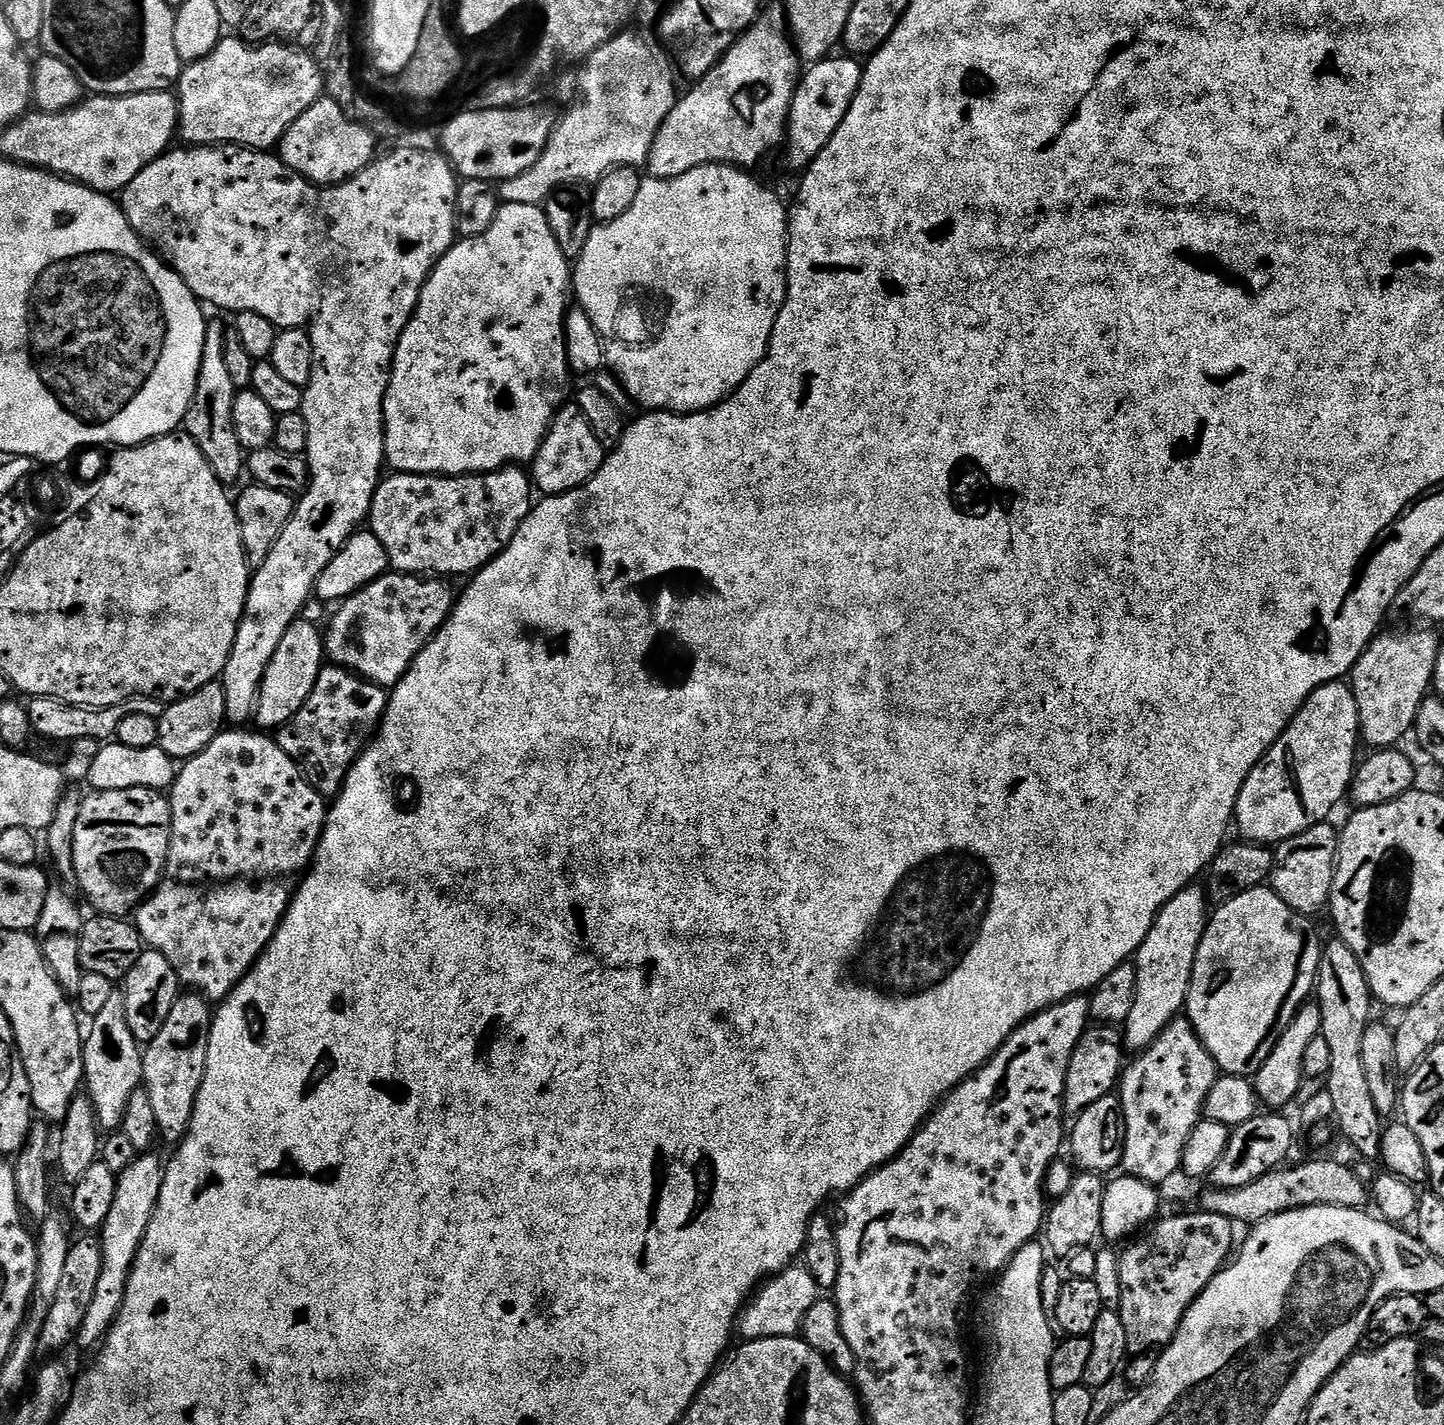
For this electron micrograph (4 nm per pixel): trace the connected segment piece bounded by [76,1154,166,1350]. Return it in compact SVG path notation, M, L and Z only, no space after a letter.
M137 1155L136 1160L130 1162L130 1166L126 1166L126 1170L119 1172L116 1177L114 1207L110 1210L106 1222L98 1229L98 1239L102 1246L102 1275L98 1277L98 1287L94 1289L94 1302L90 1302L86 1318L82 1322L82 1330L76 1336L76 1344L79 1347L99 1349L122 1310L136 1255L142 1246L142 1238L146 1238L150 1218L154 1218L158 1194L162 1194L166 1164L163 1159L160 1161L152 1155Z

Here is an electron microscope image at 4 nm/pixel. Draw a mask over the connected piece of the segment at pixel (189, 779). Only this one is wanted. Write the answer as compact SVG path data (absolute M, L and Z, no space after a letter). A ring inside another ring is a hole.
M248 730L221 731L220 735L214 738L214 742L206 746L206 750L183 761L170 789L172 841L168 851L168 865L164 867L164 879L160 881L156 891L134 913L134 923L145 945L151 951L166 954L170 966L174 966L180 983L185 989L199 992L201 996L208 997L212 1002L224 1001L242 982L246 973L256 965L256 959L267 950L282 918L288 913L288 906L296 895L298 882L304 879L312 860L316 857L316 847L324 833L324 825L328 823L329 805L325 797L321 796L318 790L314 790L314 786L310 786L310 782L304 777L304 771L294 763L290 754L286 754L286 750L282 750L282 746L278 746L271 735L260 730L244 731Z

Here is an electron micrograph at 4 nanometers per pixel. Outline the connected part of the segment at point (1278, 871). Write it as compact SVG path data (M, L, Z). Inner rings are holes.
M1325 822L1310 826L1310 830L1284 840L1274 848L1270 887L1278 894L1278 898L1282 898L1282 902L1286 902L1286 906L1290 906L1290 910L1309 918L1315 917L1315 912L1320 912L1323 908L1325 911L1332 899L1340 838L1337 829L1332 829L1330 825Z

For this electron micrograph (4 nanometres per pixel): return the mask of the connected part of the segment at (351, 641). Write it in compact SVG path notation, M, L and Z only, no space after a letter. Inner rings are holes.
M395 570L379 576L339 605L326 624L324 651L339 668L349 668L381 688L391 689L412 669L414 658L436 636L452 612L454 592L447 579Z

